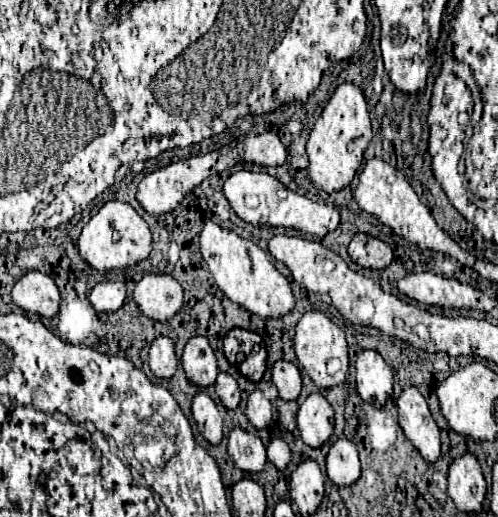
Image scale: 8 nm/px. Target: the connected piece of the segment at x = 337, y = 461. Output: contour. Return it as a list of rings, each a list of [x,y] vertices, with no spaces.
[[[339,438],[327,454],[327,476],[337,486],[349,486],[359,478],[359,456],[351,440]]]

